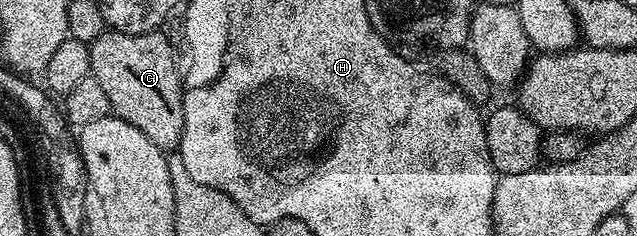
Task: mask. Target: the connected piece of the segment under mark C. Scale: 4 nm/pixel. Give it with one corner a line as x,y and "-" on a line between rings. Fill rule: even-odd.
106,29
90,43
90,73
93,79
100,81
104,93
108,93
111,112
117,118
128,121
128,125
136,125
136,129
140,129
140,133
144,133
144,137
148,137
148,141
152,141
152,145
159,147
163,153
170,153
182,139
184,86
175,63
175,48
170,48
169,41
162,34
161,30
156,30
143,35
125,35

